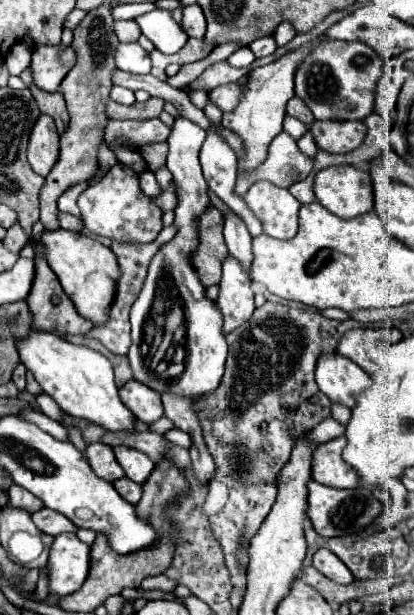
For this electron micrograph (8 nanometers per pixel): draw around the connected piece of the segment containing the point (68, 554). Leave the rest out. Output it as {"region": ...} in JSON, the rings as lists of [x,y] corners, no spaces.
{"region":[[[60,534],[54,538],[48,558],[48,594],[64,598],[84,584],[88,574],[90,546],[80,542],[76,534]]]}

